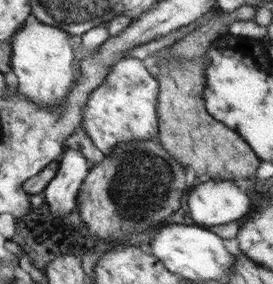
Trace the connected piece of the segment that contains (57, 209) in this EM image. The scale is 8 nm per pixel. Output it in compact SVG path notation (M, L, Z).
M67 146L63 148L58 173L43 193L45 204L53 215L67 218L75 210L79 186L88 179L87 159L79 150L71 150Z

